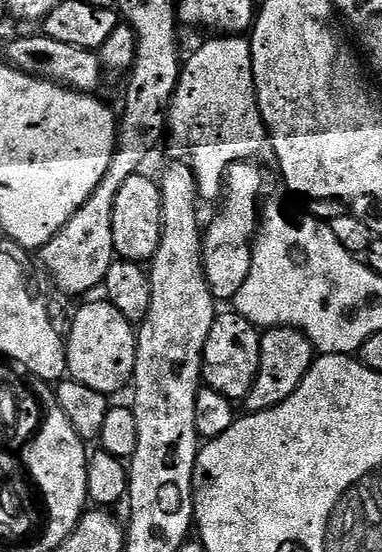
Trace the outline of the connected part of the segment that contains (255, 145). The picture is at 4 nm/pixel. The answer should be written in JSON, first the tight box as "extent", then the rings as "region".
{"extent":[166,35,269,200],"region":[[[244,35],[212,37],[209,43],[202,44],[189,59],[187,56],[183,60],[180,80],[172,98],[172,108],[168,110],[166,131],[178,146],[188,147],[186,159],[196,178],[196,189],[201,200],[221,198],[224,178],[231,163],[255,160],[255,155],[269,150],[268,129],[264,126],[260,107],[256,104],[251,38]]]}

